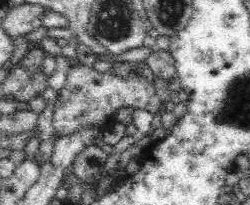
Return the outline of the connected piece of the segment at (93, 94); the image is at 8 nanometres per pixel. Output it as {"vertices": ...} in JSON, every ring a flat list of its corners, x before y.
{"vertices":[[80,61,76,66,69,66,66,84,56,92,52,126,58,137,68,136,82,127,104,130,106,122,114,112,122,106,142,108,152,114,161,114,162,101,158,99,154,84,146,77,132,75,127,79,111,74,111,72,97,72,92,67,85,66]]}

